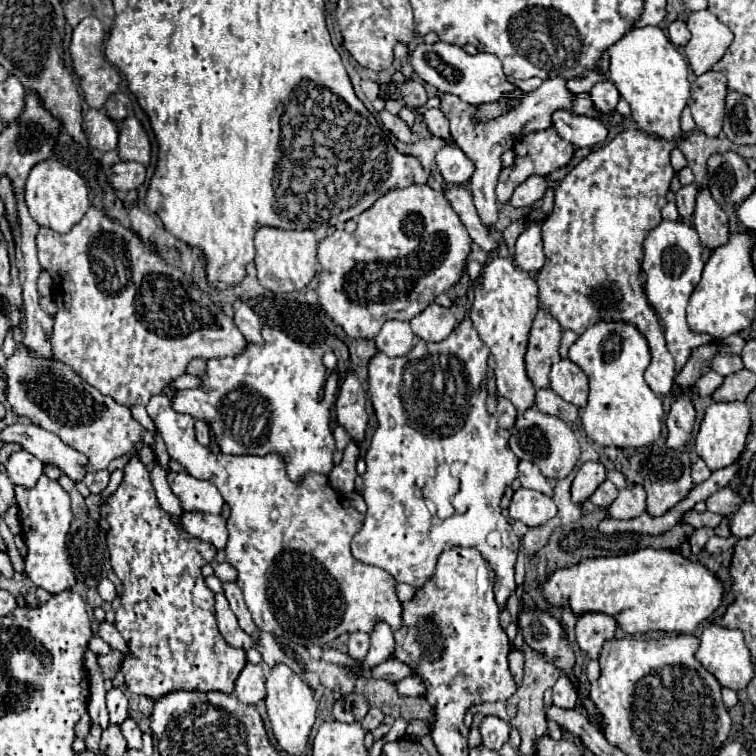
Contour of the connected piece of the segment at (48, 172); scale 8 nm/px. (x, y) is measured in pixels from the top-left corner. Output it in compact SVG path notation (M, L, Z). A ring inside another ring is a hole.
M42 160L38 162L26 180L24 186L24 200L26 206L30 210L30 216L46 228L52 228L60 234L66 234L74 224L78 224L82 220L82 216L86 214L86 210L90 208L90 200L88 200L88 186L82 180L82 176L74 170L70 170L68 166L60 164L58 160Z

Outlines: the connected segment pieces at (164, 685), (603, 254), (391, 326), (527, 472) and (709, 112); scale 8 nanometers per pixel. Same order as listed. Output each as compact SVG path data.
M136 456L130 458L130 462L124 466L124 480L110 496L110 500L102 506L102 512L106 512L106 520L110 524L106 546L110 552L112 570L124 584L114 624L124 636L126 646L132 654L124 654L124 660L120 664L126 688L152 700L160 700L160 696L176 690L220 690L224 694L232 694L236 676L240 676L240 672L244 670L246 654L240 648L228 646L220 636L214 616L214 594L206 588L200 574L200 568L214 560L216 550L210 544L188 536L170 520L170 516L160 508L154 496L148 468Z
M624 130L612 142L590 152L578 166L574 166L556 188L554 210L542 224L546 262L536 280L540 288L540 308L550 310L550 314L560 322L564 330L568 328L576 334L582 334L588 326L600 320L620 320L634 324L648 340L652 362L646 368L644 378L652 392L656 392L658 396L668 396L672 392L676 368L674 358L666 348L658 316L644 296L640 282L640 264L642 242L648 232L662 220L660 210L666 204L666 192L670 188L670 180L674 178L674 170L670 166L670 152L676 147L676 141L668 142L664 138L644 134L640 130Z
M388 320L374 338L380 352L386 356L406 356L412 350L412 330L408 322Z
M520 460L520 466L518 466L518 480L524 488L530 488L530 490L538 490L546 496L552 496L552 486L548 482L548 478L542 476L542 472L536 468L536 464L532 462L524 462Z
M708 70L692 84L692 116L700 132L706 136L718 136L724 120L726 76L722 72Z

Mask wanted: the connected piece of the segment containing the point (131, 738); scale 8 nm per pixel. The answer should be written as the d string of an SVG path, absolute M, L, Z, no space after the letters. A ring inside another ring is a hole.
M126 718L122 724L120 724L120 730L128 742L128 748L136 748L140 750L142 748L142 732L138 728L138 724L132 720L132 718Z

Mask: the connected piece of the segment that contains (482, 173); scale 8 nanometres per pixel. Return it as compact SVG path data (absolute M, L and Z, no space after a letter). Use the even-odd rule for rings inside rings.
M556 76L556 78L548 78L542 82L540 88L536 88L534 92L528 92L524 98L524 102L520 102L512 112L496 118L496 120L490 120L490 122L474 122L472 120L472 114L474 114L474 106L462 102L458 96L454 94L442 94L440 96L440 108L442 112L446 114L446 118L450 120L450 134L452 134L452 140L456 142L456 146L460 146L460 150L474 162L476 170L470 178L470 184L472 184L472 196L474 196L474 206L478 210L478 216L480 220L486 224L486 226L492 226L496 220L498 220L498 210L496 210L496 194L494 194L494 188L496 188L496 182L498 182L498 174L502 170L502 164L500 164L500 154L510 150L514 140L520 136L520 134L526 134L526 132L534 132L534 130L544 130L552 124L552 114L556 110L564 110L568 108L568 102L572 100L572 94L568 92L566 84L564 84L564 78L562 76Z

